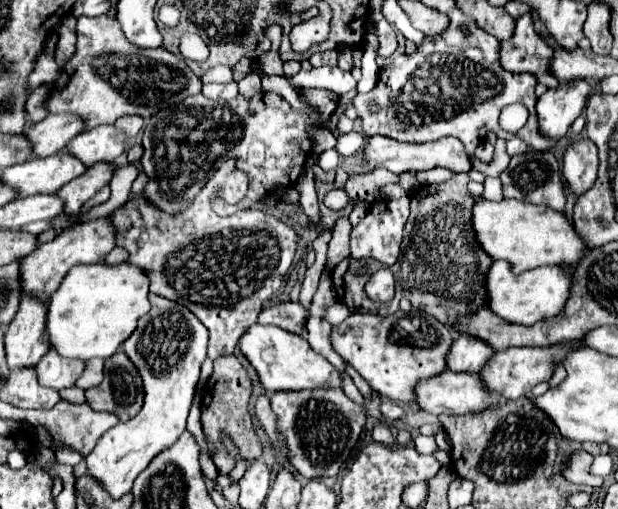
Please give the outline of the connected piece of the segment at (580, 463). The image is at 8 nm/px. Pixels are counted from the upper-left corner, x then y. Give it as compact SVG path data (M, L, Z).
M574 450L574 454L570 454L568 466L562 470L562 476L574 484L588 484L588 486L600 488L602 478L592 476L590 466L592 466L592 454L588 454L584 450Z

